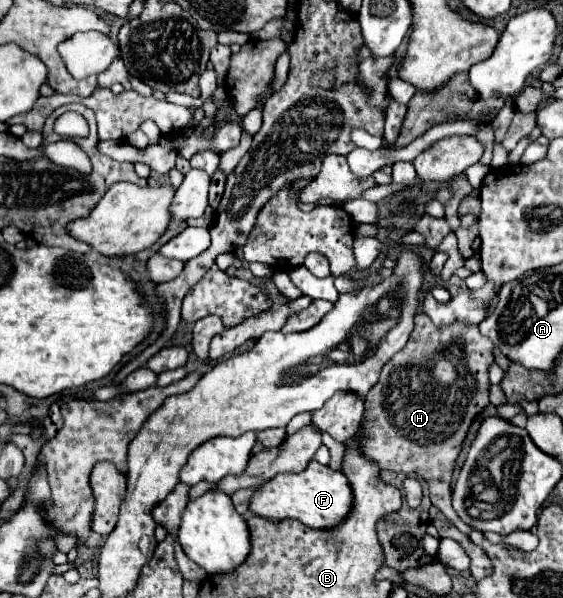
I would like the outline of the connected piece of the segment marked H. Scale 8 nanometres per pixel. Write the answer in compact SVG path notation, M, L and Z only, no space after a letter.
M420 311L414 319L414 331L402 351L398 351L386 367L382 367L378 383L366 395L366 413L362 423L362 449L370 459L374 459L380 469L390 469L398 473L416 473L430 487L432 505L436 505L462 533L470 533L472 527L460 523L458 515L450 503L450 483L456 457L460 453L462 441L468 433L472 419L488 405L488 367L494 361L490 339L480 335L478 325L454 323L450 327L436 327L432 319Z

